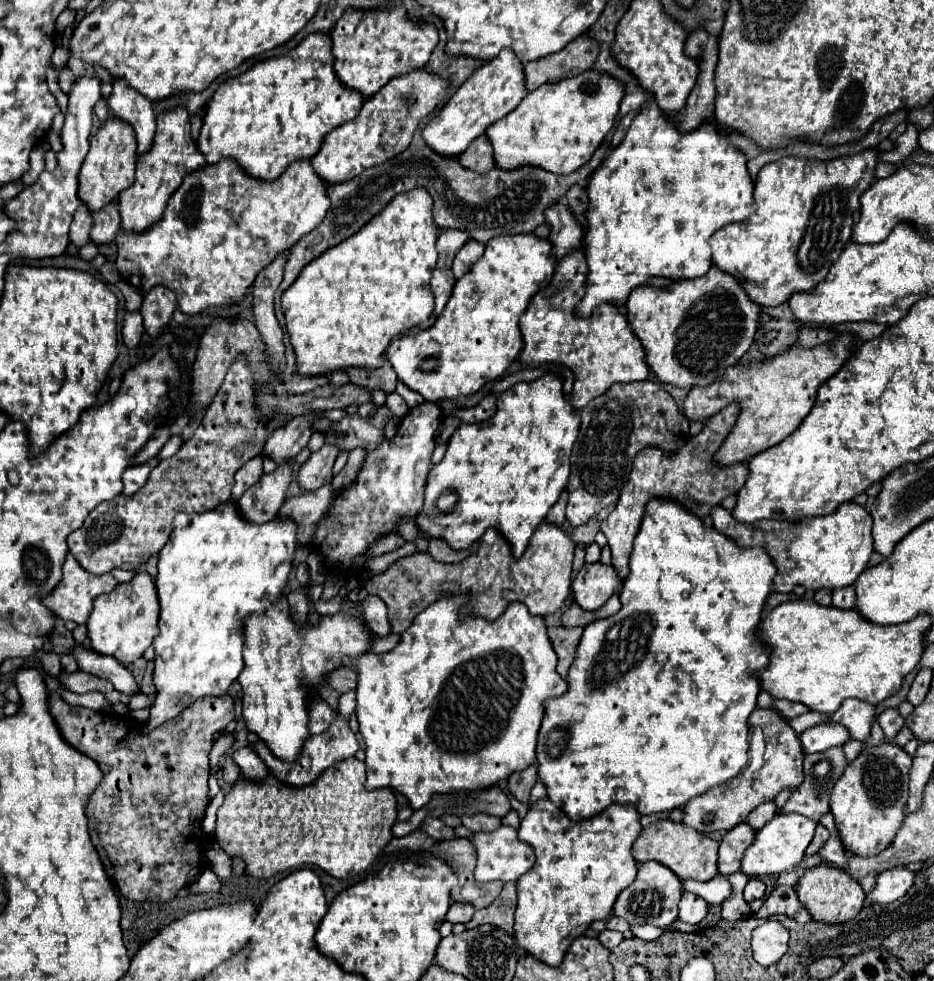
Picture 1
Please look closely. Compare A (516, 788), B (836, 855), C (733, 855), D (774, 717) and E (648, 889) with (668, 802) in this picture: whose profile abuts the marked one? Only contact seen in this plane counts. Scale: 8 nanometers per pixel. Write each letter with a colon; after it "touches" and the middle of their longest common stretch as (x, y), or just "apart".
A: touches (537, 770)
B: apart
C: apart
D: touches (716, 785)
E: apart

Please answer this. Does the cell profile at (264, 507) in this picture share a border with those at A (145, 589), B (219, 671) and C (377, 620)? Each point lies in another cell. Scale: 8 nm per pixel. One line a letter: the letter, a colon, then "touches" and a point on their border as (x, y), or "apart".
A: apart
B: touches (249, 520)
C: apart

